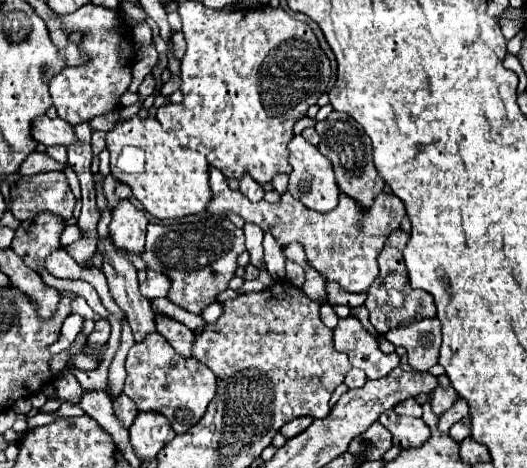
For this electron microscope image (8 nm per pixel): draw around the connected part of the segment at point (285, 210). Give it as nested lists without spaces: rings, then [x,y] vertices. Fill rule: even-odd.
[[[210,168],[210,188],[212,202],[210,212],[226,216],[234,212],[242,216],[246,222],[260,226],[264,232],[270,232],[280,246],[288,246],[298,242],[304,246],[310,264],[328,280],[340,284],[346,292],[366,292],[374,280],[378,278],[376,258],[384,246],[384,240],[390,232],[400,228],[402,218],[406,216],[404,202],[396,198],[396,194],[380,192],[376,194],[372,206],[360,206],[354,198],[340,192],[338,206],[330,212],[308,210],[298,198],[284,192],[276,204],[266,200],[250,202],[240,194],[240,190],[228,188],[228,182],[220,170]]]

